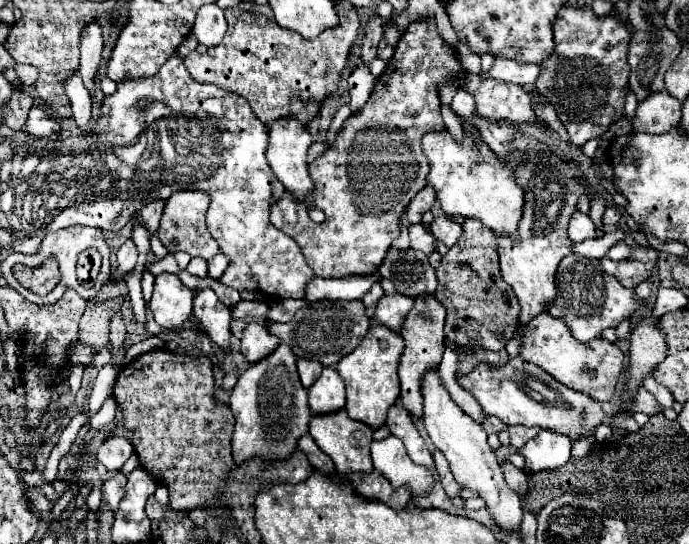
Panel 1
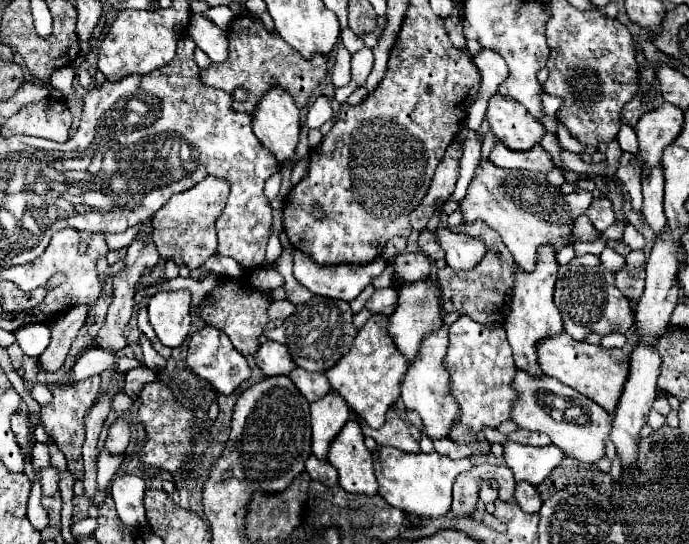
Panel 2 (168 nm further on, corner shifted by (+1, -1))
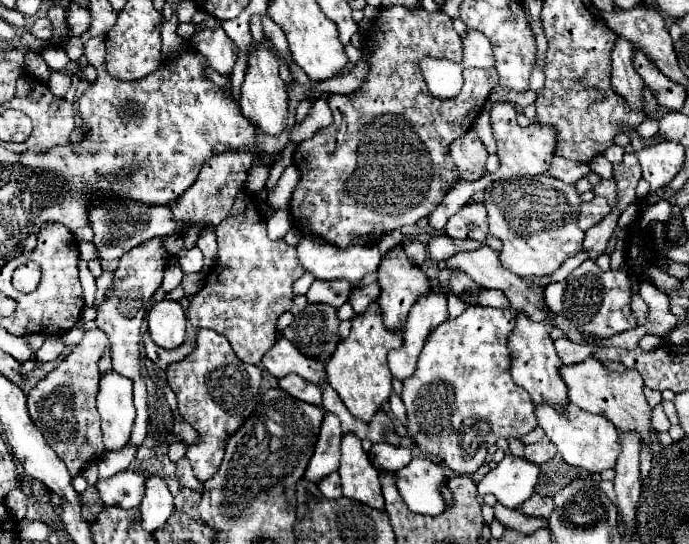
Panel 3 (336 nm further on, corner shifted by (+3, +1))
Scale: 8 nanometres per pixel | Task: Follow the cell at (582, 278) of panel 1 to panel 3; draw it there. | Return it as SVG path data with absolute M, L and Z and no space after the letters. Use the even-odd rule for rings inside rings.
M585 260L567 280L549 284L545 288L545 300L551 312L565 316L581 332L601 338L611 338L613 334L621 334L637 326L637 318L631 312L631 282L627 272L603 272L593 260Z

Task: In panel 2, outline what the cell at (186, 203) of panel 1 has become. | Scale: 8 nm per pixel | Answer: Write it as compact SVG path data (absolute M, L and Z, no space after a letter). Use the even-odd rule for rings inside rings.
M207 176L193 188L175 194L169 202L157 210L153 216L153 242L161 254L161 258L175 258L181 256L189 270L197 270L209 256L217 252L217 234L215 234L215 220L225 208L229 194L227 182Z

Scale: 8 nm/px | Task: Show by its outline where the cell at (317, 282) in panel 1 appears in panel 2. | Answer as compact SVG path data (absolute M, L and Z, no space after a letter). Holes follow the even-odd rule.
M303 258L293 266L295 278L317 296L337 298L351 302L355 300L365 286L369 286L383 270L387 262L383 258L373 260L367 266L341 266L341 268L323 268L313 260Z

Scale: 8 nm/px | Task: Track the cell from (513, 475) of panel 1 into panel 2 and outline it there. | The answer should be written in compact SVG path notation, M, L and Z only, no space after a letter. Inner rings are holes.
M517 482L515 484L515 500L529 514L539 512L539 508L541 508L541 498L539 498L537 490L527 482Z

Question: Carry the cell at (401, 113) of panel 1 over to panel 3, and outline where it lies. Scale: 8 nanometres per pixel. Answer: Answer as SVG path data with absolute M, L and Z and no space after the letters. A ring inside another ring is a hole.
M391 6L391 8L379 8L379 14L375 16L375 20L371 22L367 34L361 36L361 42L363 46L371 52L371 58L369 58L369 74L365 78L365 82L353 92L353 94L331 94L329 96L329 108L333 112L333 122L325 128L321 128L313 138L309 140L303 140L301 144L297 144L295 152L293 152L293 164L299 168L299 174L301 174L301 180L293 192L293 198L291 198L291 216L293 216L293 226L295 228L301 228L301 226L307 226L311 232L319 234L321 238L325 238L327 242L339 246L339 248L347 248L347 246L353 246L353 244L361 244L361 246L375 246L383 234L391 232L391 230L397 230L401 226L411 226L415 222L419 222L421 218L427 218L443 200L443 196L451 190L451 186L459 180L459 170L455 168L451 156L449 156L449 144L453 140L457 140L459 136L463 136L473 120L481 114L483 110L483 104L489 96L489 92L497 86L499 82L499 76L495 72L495 68L489 68L489 70L481 70L481 68L463 68L463 78L465 78L465 84L463 84L463 90L461 94L457 94L453 100L437 100L429 94L427 86L425 86L425 80L421 76L421 70L419 70L419 62L425 58L425 56L433 56L433 58L445 58L445 60L451 60L451 62L457 62L461 64L463 62L463 48L461 48L461 38L459 34L453 30L453 24L451 24L451 18L445 14L445 12L427 12L423 10L421 6L417 10L407 10L403 6Z

